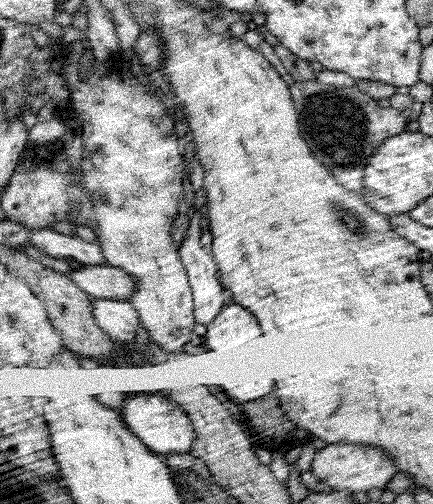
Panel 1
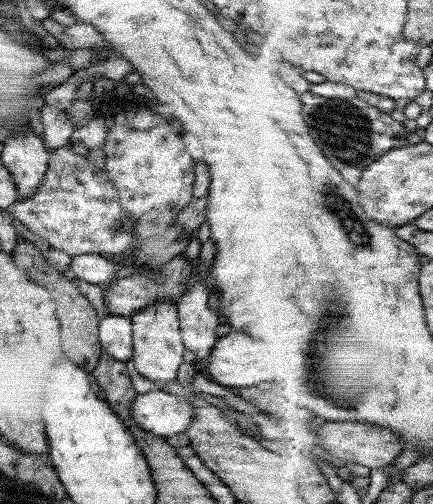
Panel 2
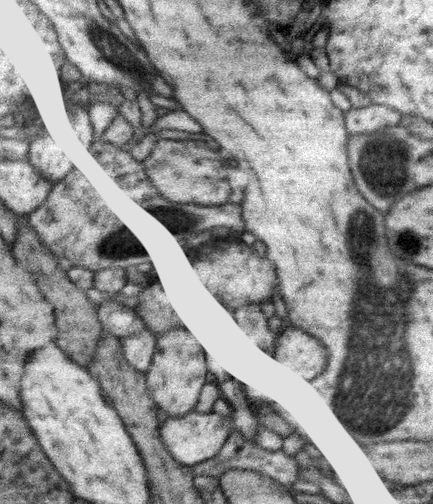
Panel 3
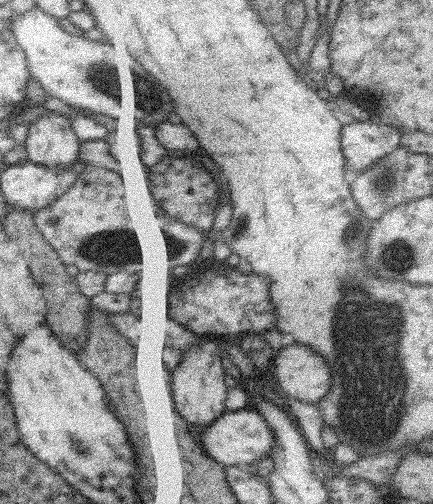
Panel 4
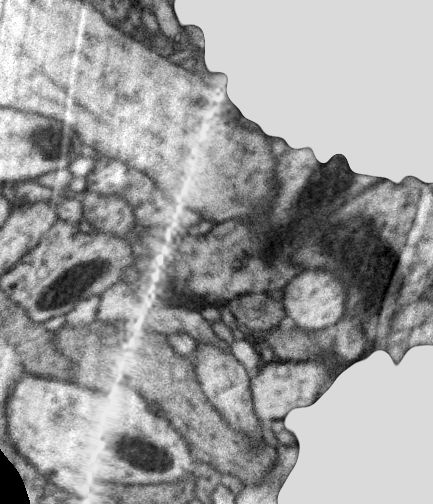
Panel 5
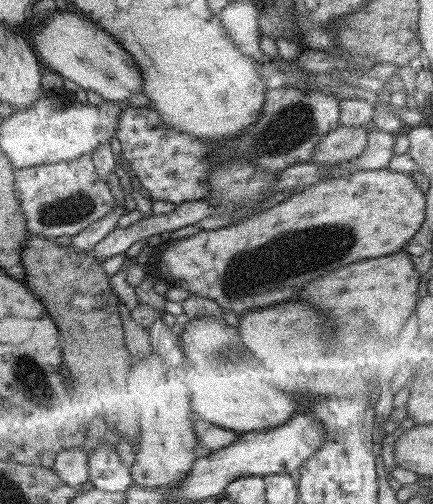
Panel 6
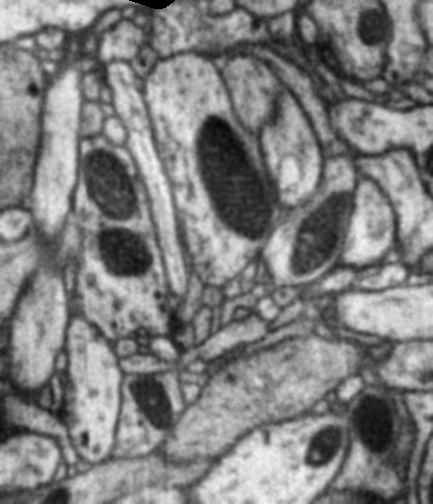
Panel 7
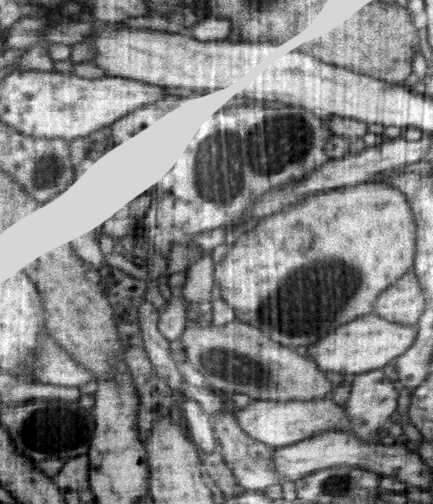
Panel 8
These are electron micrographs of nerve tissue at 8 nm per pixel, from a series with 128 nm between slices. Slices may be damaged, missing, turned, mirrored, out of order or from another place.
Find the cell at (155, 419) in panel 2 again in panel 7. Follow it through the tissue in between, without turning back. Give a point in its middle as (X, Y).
(373, 227)

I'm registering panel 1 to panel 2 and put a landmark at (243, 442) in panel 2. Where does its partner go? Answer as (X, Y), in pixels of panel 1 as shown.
(253, 464)

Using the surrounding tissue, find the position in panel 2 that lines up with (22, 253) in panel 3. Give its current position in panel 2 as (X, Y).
(12, 236)

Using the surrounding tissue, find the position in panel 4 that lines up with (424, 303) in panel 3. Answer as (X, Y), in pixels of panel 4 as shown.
(414, 314)

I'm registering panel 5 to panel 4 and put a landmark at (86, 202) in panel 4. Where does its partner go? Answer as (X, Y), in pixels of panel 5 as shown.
(43, 257)

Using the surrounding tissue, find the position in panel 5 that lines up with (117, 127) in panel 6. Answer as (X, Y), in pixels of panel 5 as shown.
(85, 187)

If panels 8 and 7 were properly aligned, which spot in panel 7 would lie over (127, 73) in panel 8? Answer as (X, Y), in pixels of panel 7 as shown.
(59, 315)

